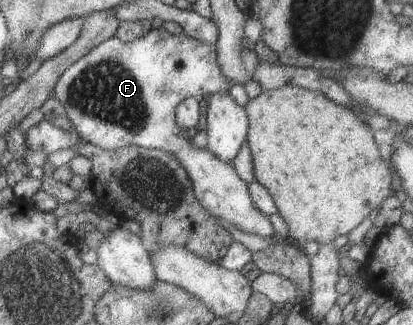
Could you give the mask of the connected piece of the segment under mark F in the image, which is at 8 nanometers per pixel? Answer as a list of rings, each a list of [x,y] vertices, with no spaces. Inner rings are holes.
[[[152,28],[148,35],[124,42],[118,36],[111,37],[94,47],[88,55],[73,63],[55,85],[55,98],[64,105],[68,119],[75,132],[84,142],[108,151],[118,151],[122,147],[134,145],[144,149],[162,150],[172,153],[184,167],[192,180],[193,190],[198,201],[204,205],[213,217],[224,219],[244,233],[260,237],[276,236],[274,227],[267,215],[264,215],[252,201],[249,187],[236,173],[230,161],[222,161],[212,155],[207,148],[197,147],[191,139],[181,135],[182,127],[176,125],[176,107],[189,97],[201,97],[206,94],[226,93],[233,84],[228,83],[220,71],[217,60],[217,46],[202,43],[186,33],[172,35],[165,28]]]

